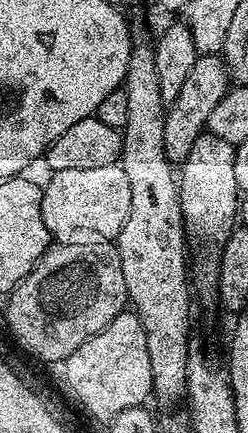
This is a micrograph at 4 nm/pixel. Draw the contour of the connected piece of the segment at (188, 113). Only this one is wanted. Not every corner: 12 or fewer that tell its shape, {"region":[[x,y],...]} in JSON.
{"region":[[200,55],[164,123],[164,151],[185,162],[232,82],[218,55]]}

